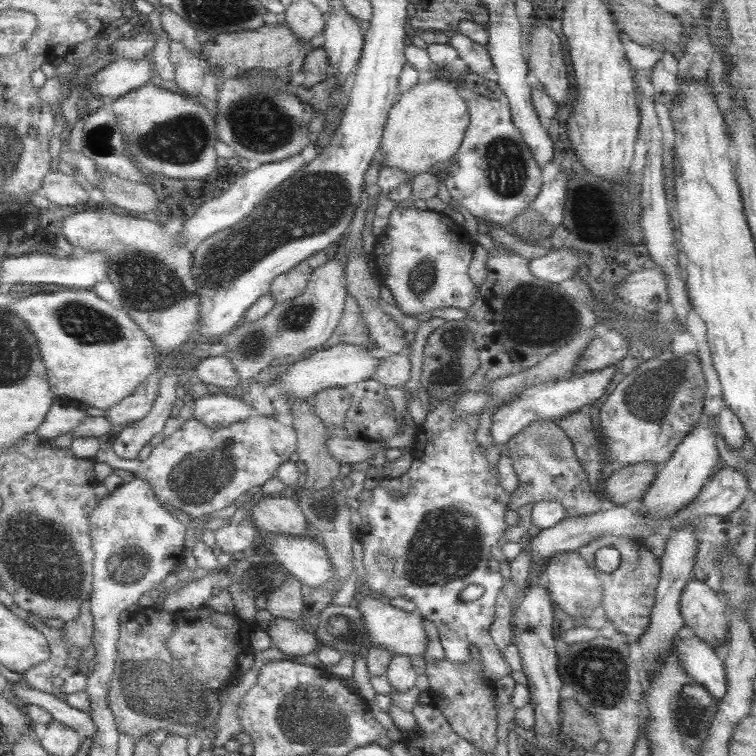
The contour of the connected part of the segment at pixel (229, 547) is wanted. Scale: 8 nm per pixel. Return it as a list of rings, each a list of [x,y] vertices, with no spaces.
[[[233,520],[229,526],[213,532],[215,534],[215,544],[223,550],[223,554],[235,556],[239,558],[243,550],[253,548],[253,540],[255,540],[255,532],[251,524],[245,522],[237,522]]]

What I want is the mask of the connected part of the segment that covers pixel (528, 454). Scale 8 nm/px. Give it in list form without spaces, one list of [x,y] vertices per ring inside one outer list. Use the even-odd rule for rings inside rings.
[[[549,420],[533,422],[523,434],[517,434],[509,444],[509,458],[513,460],[513,468],[519,478],[519,486],[515,498],[511,500],[511,510],[519,510],[527,504],[539,502],[559,502],[565,510],[565,518],[583,518],[599,512],[607,504],[597,498],[589,486],[589,476],[585,474],[581,462],[575,456],[571,438]]]

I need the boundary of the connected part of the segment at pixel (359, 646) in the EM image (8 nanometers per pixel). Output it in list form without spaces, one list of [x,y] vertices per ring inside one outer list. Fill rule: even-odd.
[[[357,604],[329,606],[319,614],[319,624],[315,630],[321,646],[337,648],[343,656],[365,656],[373,642],[367,632],[367,622],[363,620]]]

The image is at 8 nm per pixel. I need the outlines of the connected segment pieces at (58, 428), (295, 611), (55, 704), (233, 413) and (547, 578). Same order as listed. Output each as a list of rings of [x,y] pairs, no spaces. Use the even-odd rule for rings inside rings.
[[[57,402],[51,408],[51,414],[47,414],[47,422],[43,422],[43,426],[37,430],[37,436],[41,440],[53,440],[65,434],[73,434],[73,430],[87,418],[85,414],[85,406],[73,406],[69,408],[67,404]]]
[[[289,576],[289,580],[267,598],[267,610],[275,620],[289,618],[289,620],[301,622],[303,610],[307,606],[301,584],[303,584],[301,580]]]
[[[9,686],[7,688],[9,696],[13,700],[19,700],[19,702],[25,702],[27,706],[41,706],[45,708],[47,712],[53,714],[53,720],[55,722],[61,722],[73,730],[77,730],[83,738],[93,738],[99,734],[99,726],[95,724],[93,716],[89,712],[83,712],[79,708],[73,708],[67,700],[59,700],[57,696],[53,694],[47,694],[47,692],[41,692],[41,690],[35,690],[35,688],[21,688],[21,686]]]
[[[199,394],[199,398],[191,402],[195,422],[207,424],[209,428],[229,428],[255,416],[249,402],[227,394]]]
[[[557,552],[555,556],[545,560],[543,570],[543,584],[547,586],[549,598],[569,616],[591,616],[601,602],[601,584],[597,580],[597,570],[591,568],[577,552]]]

